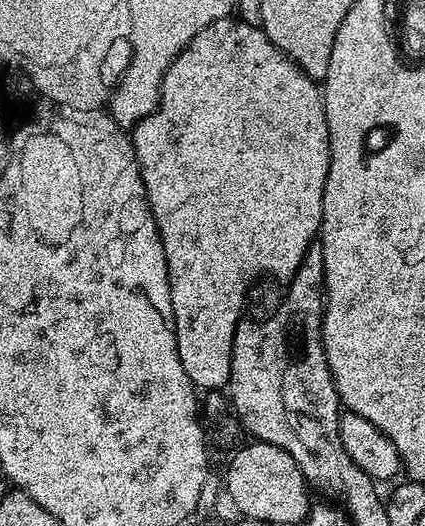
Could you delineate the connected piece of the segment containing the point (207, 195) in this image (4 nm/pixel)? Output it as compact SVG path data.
M237 16L218 18L212 24L208 24L208 28L204 28L200 31L197 36L182 49L180 56L176 56L176 60L172 60L168 72L164 72L164 80L162 81L162 91L160 92L158 107L144 120L140 120L133 126L132 141L134 143L134 159L138 162L138 177L142 179L142 183L146 189L146 199L150 201L150 211L156 220L156 228L160 232L160 240L162 241L164 256L166 257L166 263L168 264L168 280L170 281L172 312L174 313L174 331L176 332L176 340L178 341L180 364L184 364L184 372L188 372L188 380L199 391L221 391L230 381L232 340L234 339L234 333L236 332L239 321L243 317L242 309L246 306L246 293L249 292L250 285L252 285L257 278L279 278L279 280L282 281L282 284L289 283L291 276L293 276L293 274L300 268L304 256L310 251L310 247L315 245L316 239L319 237L322 228L324 184L328 180L328 168L330 167L330 133L328 132L328 120L326 119L326 103L322 100L322 90L315 79L309 78L307 74L292 61L292 59L287 58L285 54L280 52L280 48L276 48L276 44L272 44L272 40L268 40L268 36L262 31L261 25L254 23L253 26L250 22L241 22Z

